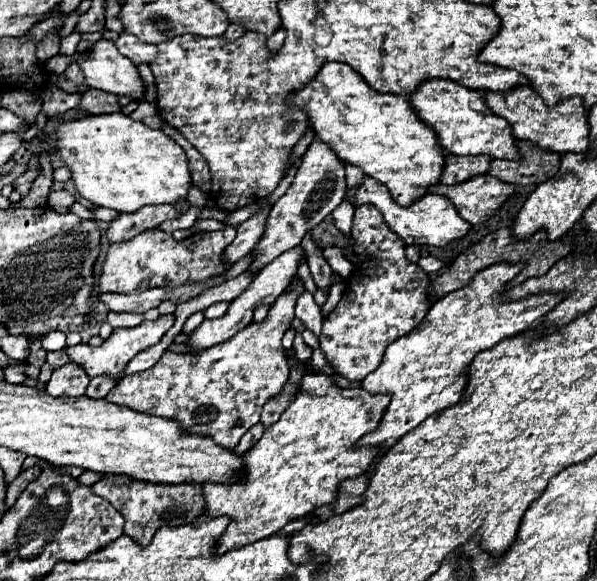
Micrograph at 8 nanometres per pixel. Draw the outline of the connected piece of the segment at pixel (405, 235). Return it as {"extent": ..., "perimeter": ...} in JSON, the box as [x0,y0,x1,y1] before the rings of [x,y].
{"extent":[355,176,471,248],"perimeter":[[[369,176],[363,180],[363,184],[357,188],[357,194],[355,194],[355,206],[361,206],[361,204],[377,206],[381,210],[387,226],[395,234],[399,234],[405,244],[429,244],[429,246],[445,248],[447,244],[451,244],[455,240],[463,240],[467,236],[467,232],[471,230],[471,224],[459,216],[455,204],[449,198],[439,196],[439,194],[425,194],[419,202],[413,202],[411,206],[403,208],[393,200],[387,186],[381,186],[381,182],[377,182]]]}

